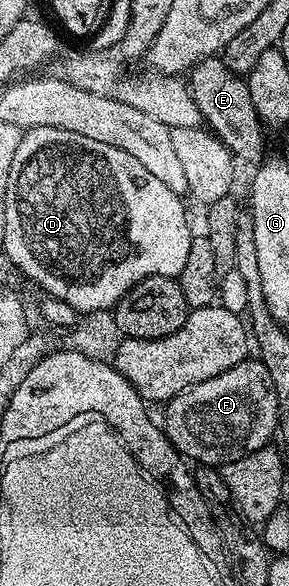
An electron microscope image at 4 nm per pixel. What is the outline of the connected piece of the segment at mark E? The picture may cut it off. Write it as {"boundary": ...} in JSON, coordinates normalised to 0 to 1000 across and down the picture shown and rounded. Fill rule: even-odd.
{"boundary":[[[768,97],[706,99],[678,113],[664,113],[654,121],[654,145],[713,220],[747,229],[817,271],[882,270],[907,259],[917,217],[889,198],[889,184],[875,184],[862,150],[851,138],[810,126],[772,106]]]}

